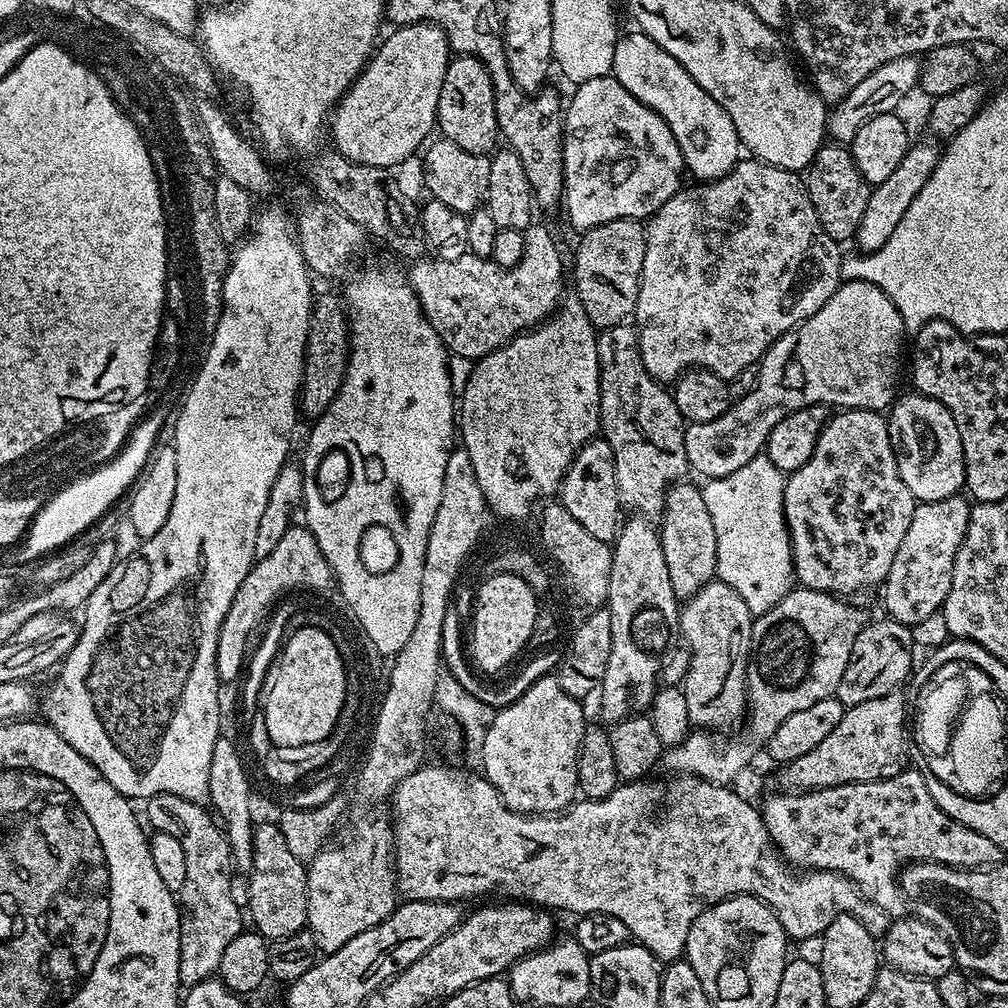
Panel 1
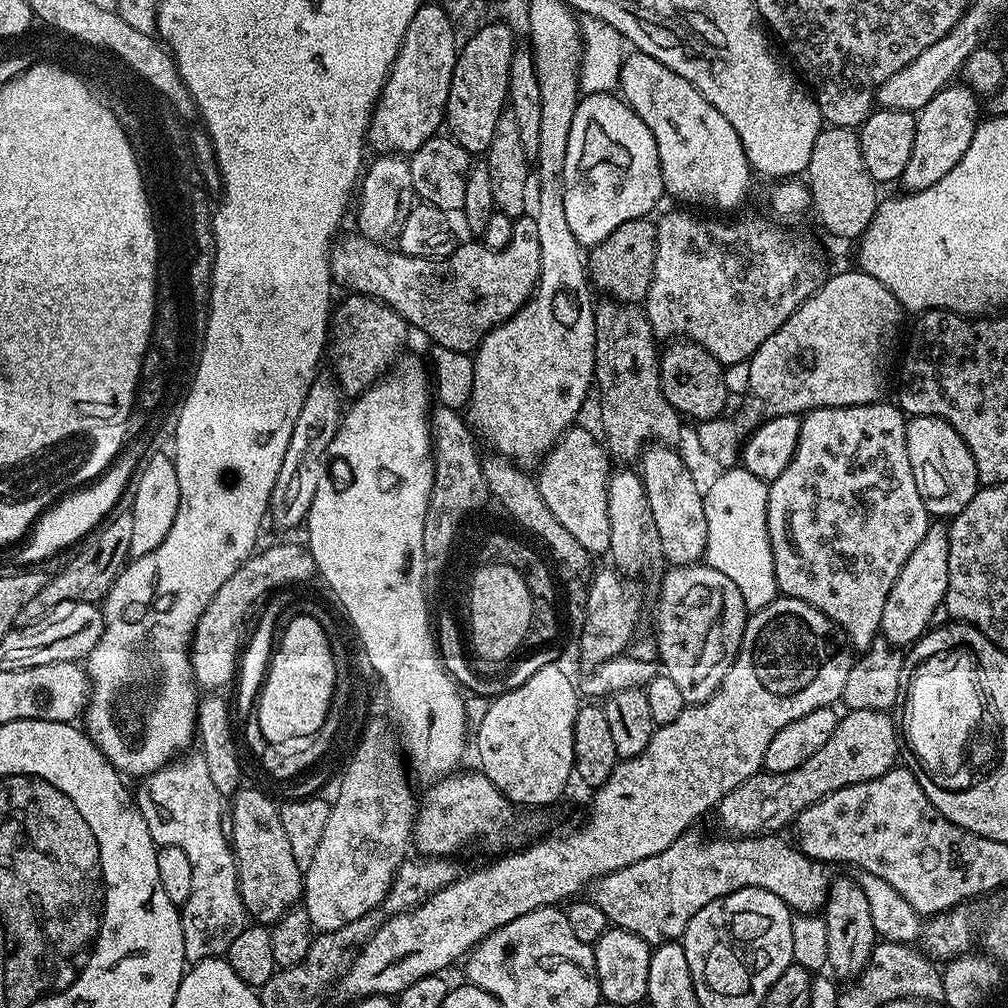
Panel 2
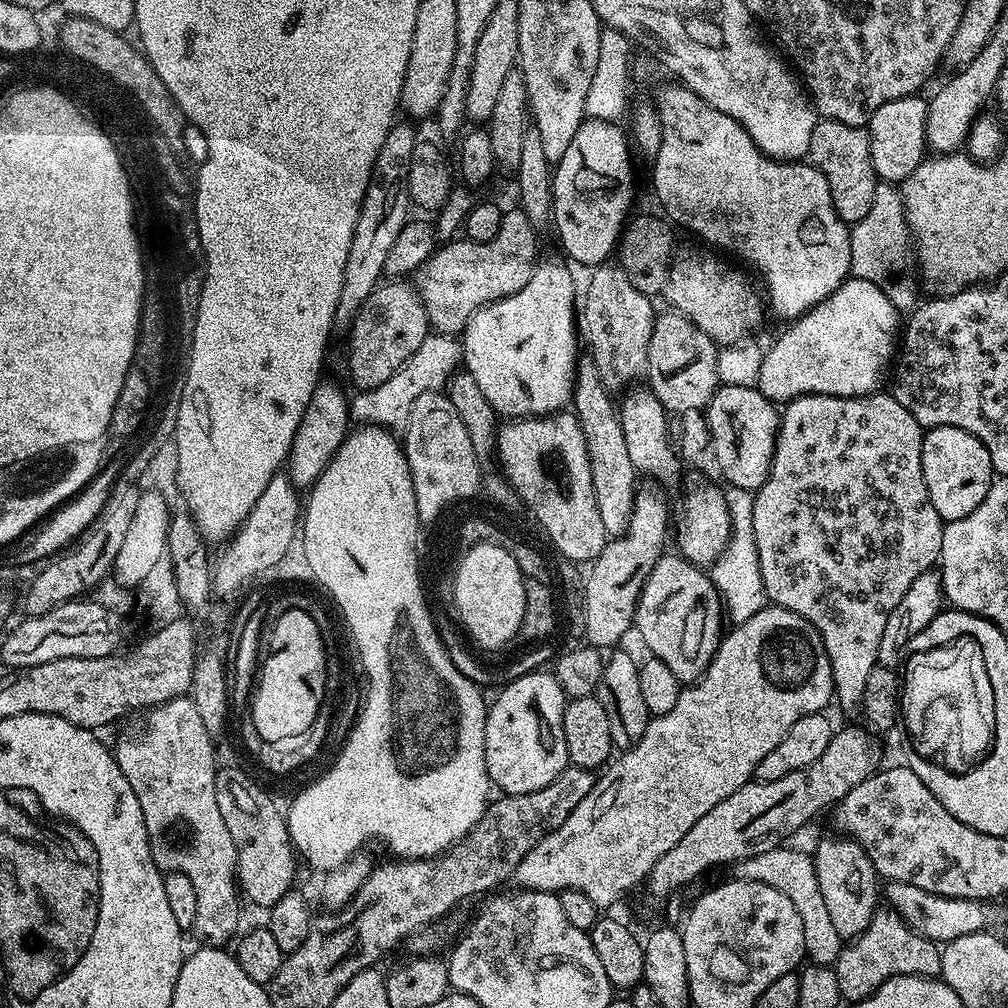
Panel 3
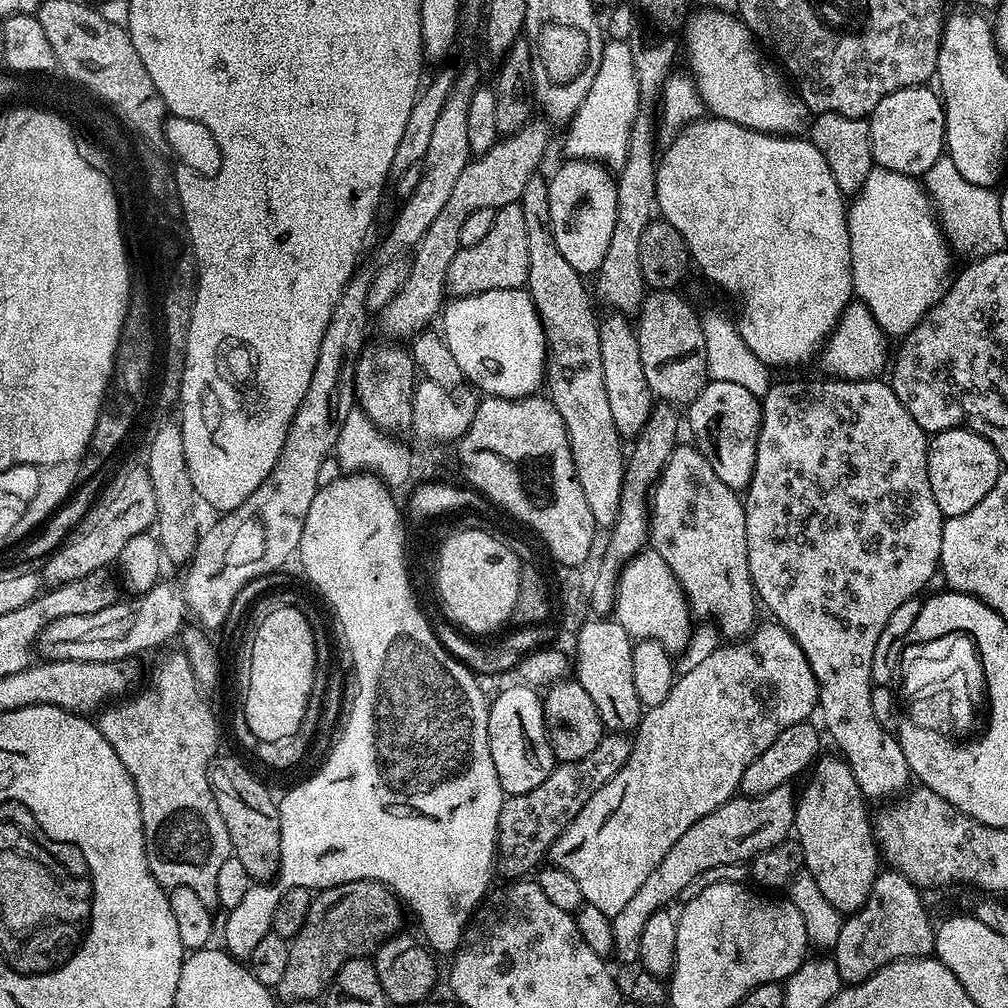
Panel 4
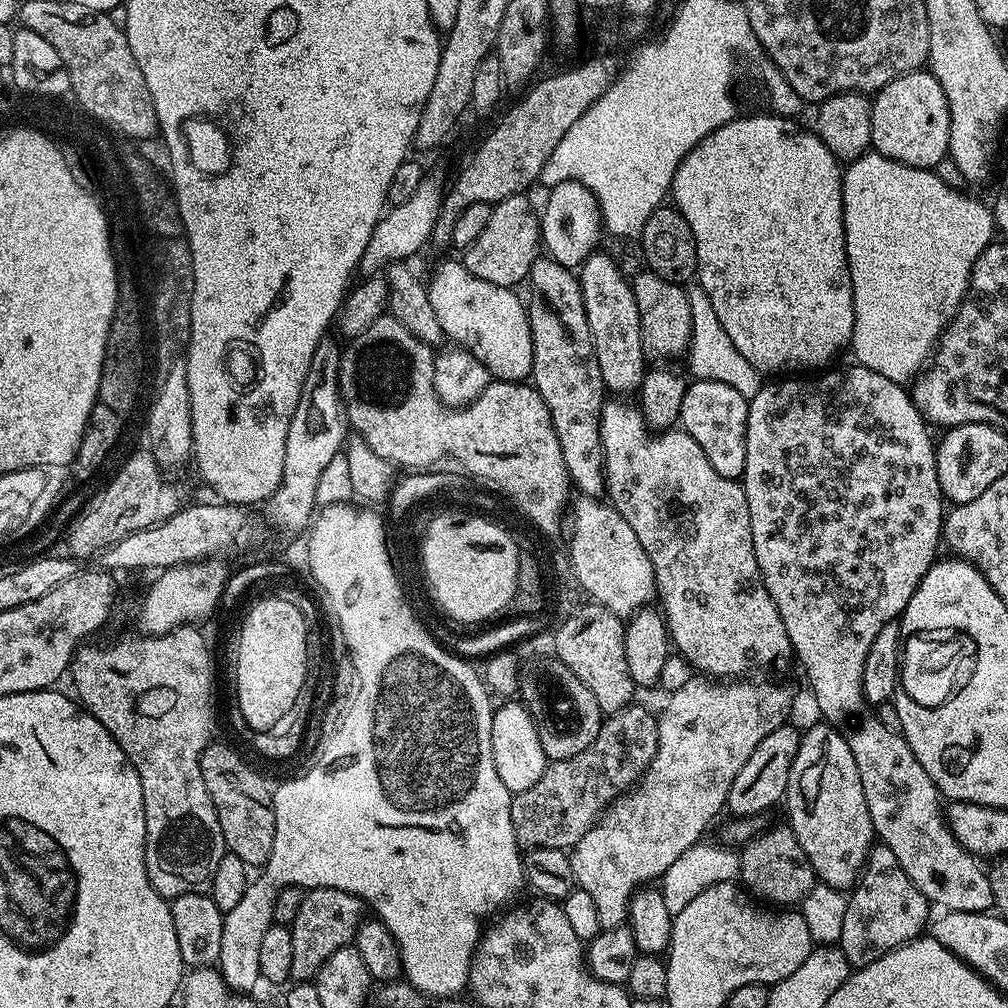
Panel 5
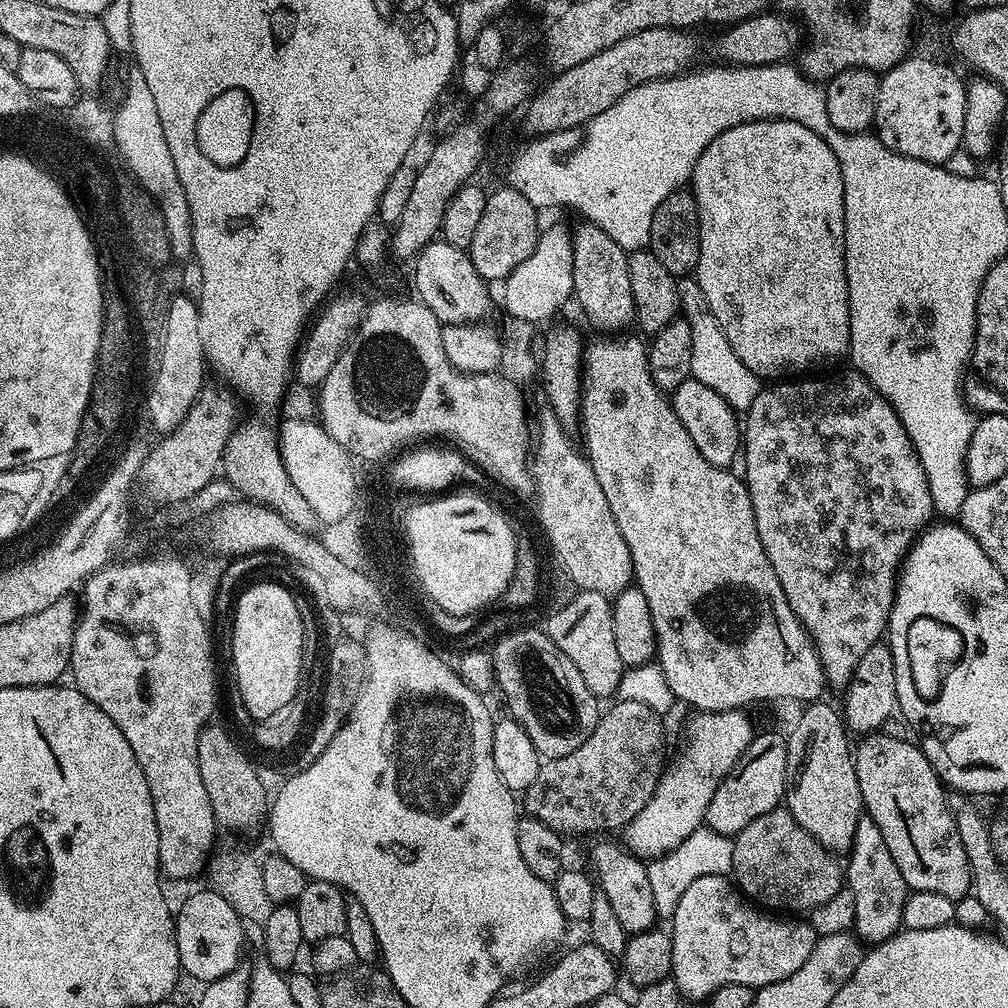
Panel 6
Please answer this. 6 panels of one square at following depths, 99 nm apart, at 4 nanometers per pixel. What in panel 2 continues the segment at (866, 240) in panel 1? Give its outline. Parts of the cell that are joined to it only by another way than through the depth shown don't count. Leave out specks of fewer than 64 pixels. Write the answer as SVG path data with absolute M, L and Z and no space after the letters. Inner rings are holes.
M953 82L938 90L938 94L915 113L914 146L910 150L910 159L906 161L906 170L902 170L898 181L905 193L921 192L934 186L934 182L942 182L942 178L962 162L962 154L966 154L976 133L980 108L982 112L981 101L967 84Z

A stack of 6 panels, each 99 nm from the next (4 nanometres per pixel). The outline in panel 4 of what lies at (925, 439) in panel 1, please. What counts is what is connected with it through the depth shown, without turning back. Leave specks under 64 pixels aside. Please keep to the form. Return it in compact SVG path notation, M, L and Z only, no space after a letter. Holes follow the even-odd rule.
M951 428L931 437L928 446L930 490L934 490L934 502L938 502L938 510L946 518L974 510L974 506L978 506L978 502L990 494L1001 471L998 450L994 450L994 446L990 446L990 442L977 432L968 428Z

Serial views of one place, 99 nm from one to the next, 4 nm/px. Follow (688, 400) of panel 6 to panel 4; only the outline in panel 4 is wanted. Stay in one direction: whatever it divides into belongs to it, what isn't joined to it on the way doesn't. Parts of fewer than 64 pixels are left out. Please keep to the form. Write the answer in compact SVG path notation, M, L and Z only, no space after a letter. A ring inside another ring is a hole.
M709 380L686 408L686 424L692 427L692 436L704 457L714 466L714 474L737 490L747 489L754 474L754 462L760 433L761 397L750 394L734 382Z

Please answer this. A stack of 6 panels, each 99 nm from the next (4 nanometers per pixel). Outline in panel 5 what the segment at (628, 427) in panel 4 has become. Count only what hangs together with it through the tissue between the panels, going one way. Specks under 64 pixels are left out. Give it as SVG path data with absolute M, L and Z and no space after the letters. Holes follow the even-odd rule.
M597 250L580 265L578 279L582 302L586 306L586 322L590 322L590 338L594 342L594 354L598 354L605 389L612 394L635 393L644 380L646 357L640 333L638 302L632 293L629 277L618 260L607 256L603 250Z

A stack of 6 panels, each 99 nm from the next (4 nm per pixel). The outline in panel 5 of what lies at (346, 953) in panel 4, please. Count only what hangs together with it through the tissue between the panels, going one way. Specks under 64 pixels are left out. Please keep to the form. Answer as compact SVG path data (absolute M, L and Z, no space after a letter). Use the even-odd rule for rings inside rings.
M314 888L305 891L302 910L298 910L298 918L294 918L290 925L294 938L292 980L308 982L315 978L326 958L334 954L334 950L347 948L355 941L356 931L360 929L365 916L366 905L354 894L333 888Z

